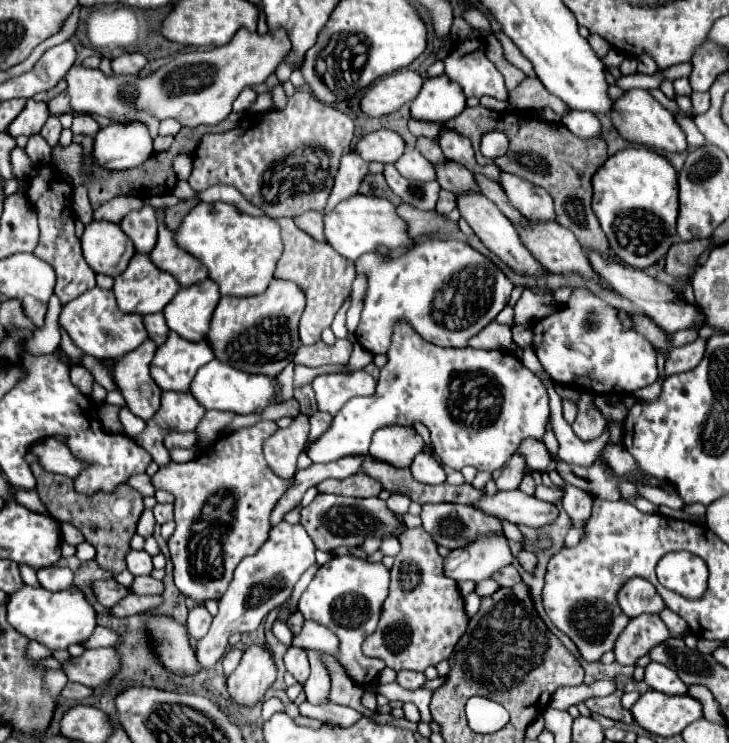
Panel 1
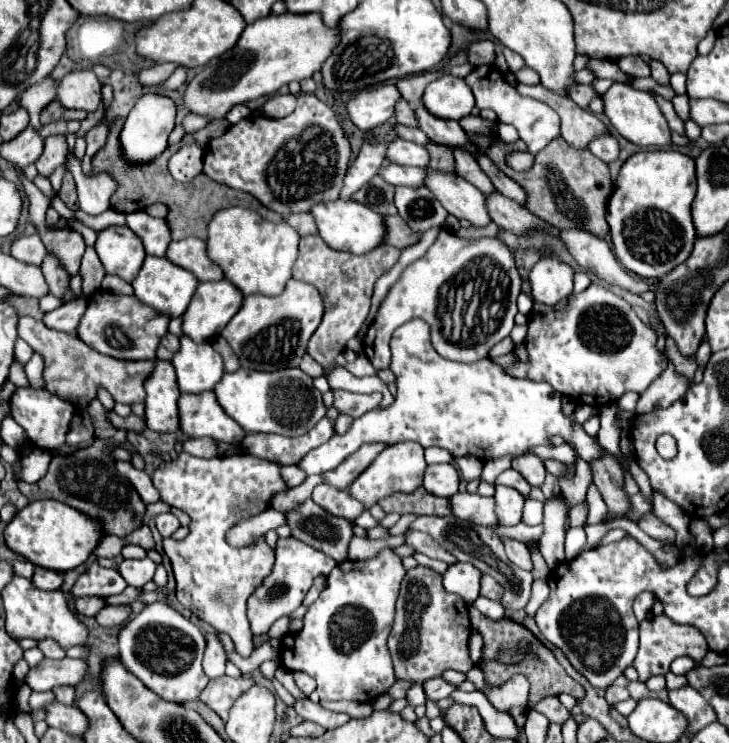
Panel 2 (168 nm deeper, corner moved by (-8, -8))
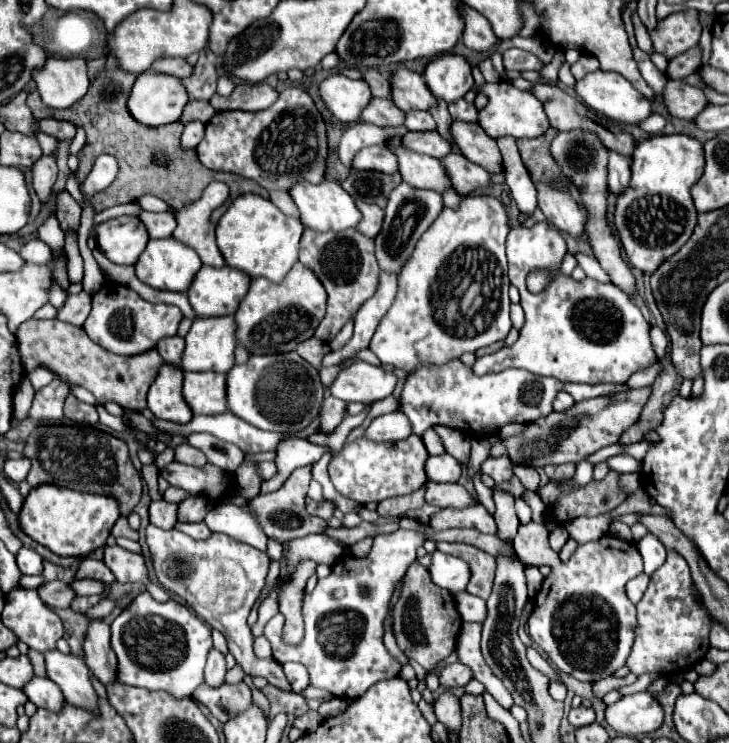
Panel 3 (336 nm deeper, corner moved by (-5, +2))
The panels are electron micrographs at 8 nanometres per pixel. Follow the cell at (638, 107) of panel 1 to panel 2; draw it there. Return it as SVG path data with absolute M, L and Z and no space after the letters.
M616 82L604 96L604 114L608 116L610 124L618 130L618 134L626 140L630 140L636 146L642 148L670 148L672 146L672 130L668 128L668 122L660 110L660 106L656 104L654 96L650 96L648 92L642 90L634 90L628 84L620 84Z

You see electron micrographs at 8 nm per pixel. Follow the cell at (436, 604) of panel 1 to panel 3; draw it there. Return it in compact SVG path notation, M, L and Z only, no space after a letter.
M413 562L405 574L401 598L395 604L393 632L399 648L413 660L417 660L425 672L431 672L441 660L445 660L457 642L461 632L459 614L455 610L455 598L449 590L443 590L431 582L427 568Z

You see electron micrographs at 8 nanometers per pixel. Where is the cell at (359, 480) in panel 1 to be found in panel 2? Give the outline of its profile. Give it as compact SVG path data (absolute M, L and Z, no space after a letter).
M318 484L312 492L312 500L318 506L328 508L330 514L342 516L342 518L348 518L348 520L356 520L366 510L366 506L360 500L356 500L348 492L336 490L328 484Z

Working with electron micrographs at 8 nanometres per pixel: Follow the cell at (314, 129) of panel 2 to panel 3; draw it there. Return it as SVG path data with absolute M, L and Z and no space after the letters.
M297 86L283 90L267 110L261 112L241 112L241 110L227 110L215 112L215 116L205 124L205 136L197 146L197 154L203 166L209 170L223 170L233 172L245 178L255 180L265 190L289 190L295 182L307 180L317 184L323 180L325 174L325 160L327 160L327 132L321 114L317 112L311 96Z

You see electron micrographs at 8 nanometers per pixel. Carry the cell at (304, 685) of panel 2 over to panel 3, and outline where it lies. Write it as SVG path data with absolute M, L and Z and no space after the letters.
M295 662L283 664L283 672L287 676L287 682L291 684L291 690L295 690L297 694L309 686L309 674L303 664L295 664Z

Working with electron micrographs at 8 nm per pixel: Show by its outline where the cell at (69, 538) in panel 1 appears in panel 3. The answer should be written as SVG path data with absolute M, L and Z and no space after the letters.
M121 516L121 518L115 522L115 526L113 526L113 536L115 536L115 538L123 536L123 538L129 538L129 540L137 540L137 538L139 538L139 534L129 528L125 516Z

